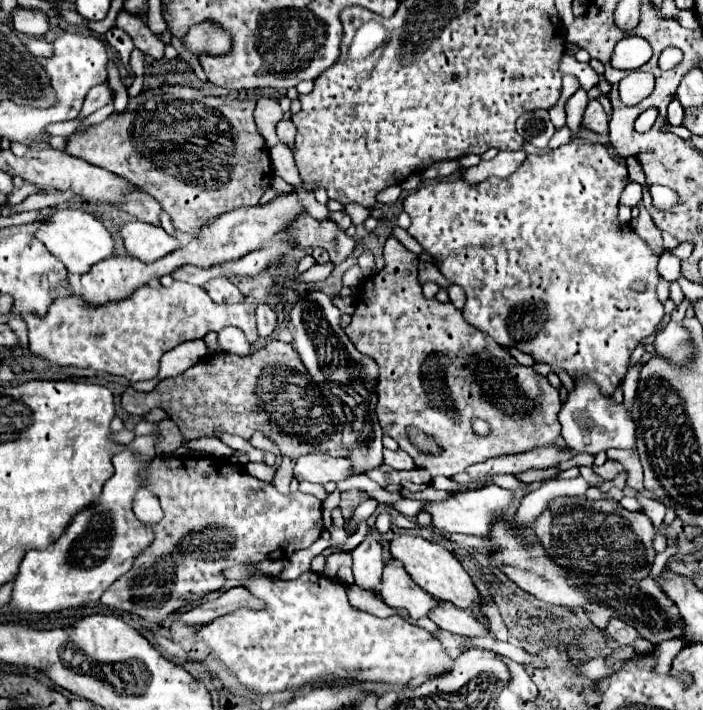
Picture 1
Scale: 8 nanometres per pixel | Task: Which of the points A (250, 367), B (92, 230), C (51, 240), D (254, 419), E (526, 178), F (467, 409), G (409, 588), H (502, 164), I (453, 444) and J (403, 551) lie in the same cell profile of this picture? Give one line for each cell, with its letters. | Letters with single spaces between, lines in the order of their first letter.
A D
B C
E
F I
G
H
J

